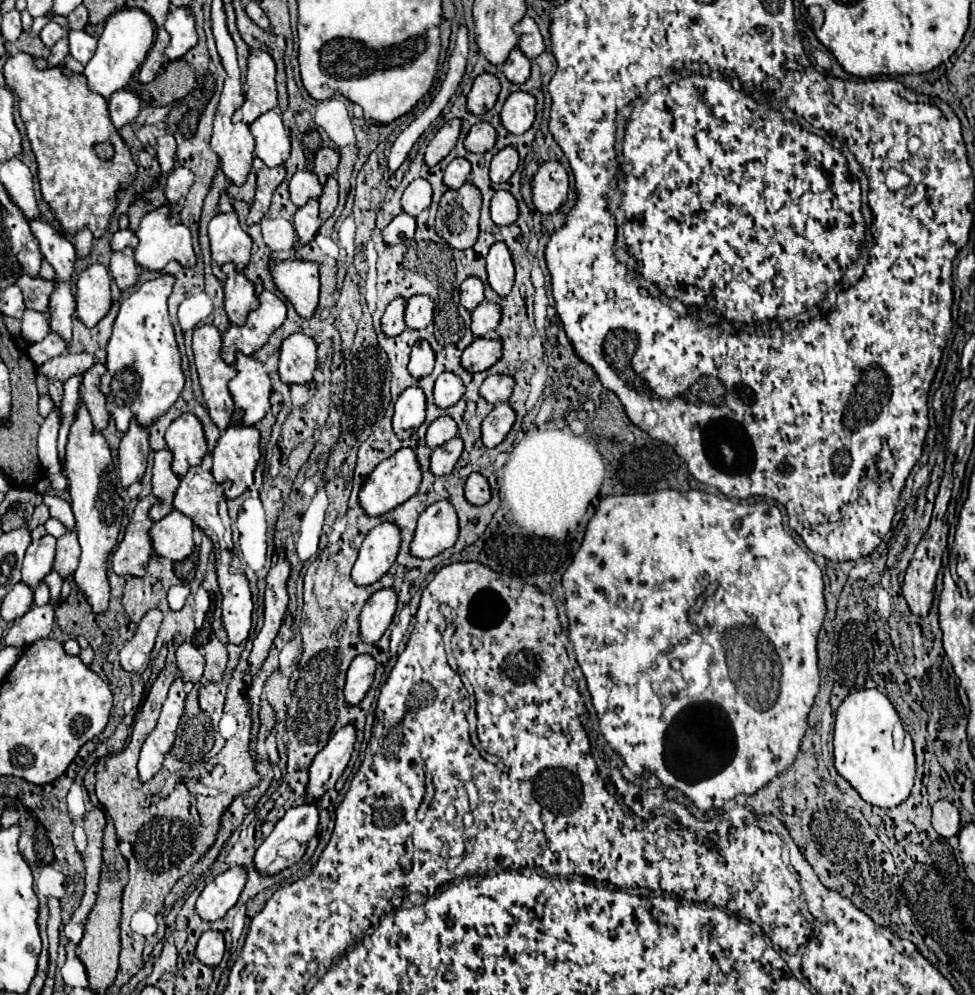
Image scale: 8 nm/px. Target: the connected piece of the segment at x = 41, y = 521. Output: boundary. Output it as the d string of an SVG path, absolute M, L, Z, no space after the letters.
M41 503L35 507L34 513L31 517L31 522L29 522L29 528L32 531L38 525L44 525L49 518L50 514L48 507Z

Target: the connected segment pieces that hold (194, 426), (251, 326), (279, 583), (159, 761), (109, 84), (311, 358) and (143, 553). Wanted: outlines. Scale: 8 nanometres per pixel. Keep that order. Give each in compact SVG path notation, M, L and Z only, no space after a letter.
M183 413L175 419L165 433L165 441L173 453L173 471L179 477L183 477L189 467L199 465L207 453L203 425L193 413Z
M263 291L259 295L259 307L249 313L247 323L241 327L231 325L229 331L225 333L225 339L237 351L253 355L257 349L263 347L269 335L285 321L285 315L287 315L285 303L275 293Z
M279 553L277 563L273 563L269 575L267 575L267 589L265 589L265 623L263 629L259 631L257 639L253 641L253 651L249 655L249 671L255 675L255 671L261 667L265 661L269 647L273 645L273 639L279 633L283 615L289 605L289 595L287 595L287 581L289 581L289 571L291 565L285 557L285 553Z
M175 679L171 689L169 689L169 695L167 695L167 701L163 705L157 727L147 737L147 741L143 743L141 757L139 757L139 777L141 777L141 781L151 779L161 769L165 755L171 751L173 741L175 741L175 731L179 727L179 719L181 719L181 713L183 713L185 697L187 697L185 681Z
M123 9L113 13L105 23L95 55L85 65L85 71L83 71L83 75L87 77L89 89L101 93L105 99L109 99L109 95L113 95L115 91L125 89L133 79L133 75L139 71L143 59L147 57L147 51L153 45L153 37L155 37L155 25L151 23L145 11Z
M295 333L281 343L279 349L279 377L287 385L307 385L313 381L317 371L317 343L303 335Z
M155 495L139 499L135 513L125 529L125 537L111 555L111 567L117 575L145 575L147 561L153 555L153 541L149 539L149 529L153 527L153 521L149 519L149 509L153 507L153 503L157 503Z

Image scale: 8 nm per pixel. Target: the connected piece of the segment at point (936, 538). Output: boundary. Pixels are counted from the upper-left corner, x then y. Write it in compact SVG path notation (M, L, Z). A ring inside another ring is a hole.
M938 494L935 500L934 509L930 521L930 525L923 535L923 539L919 541L915 553L913 553L913 559L907 567L907 573L905 573L905 579L903 579L903 597L911 609L913 615L919 615L919 617L925 617L929 613L929 607L931 607L931 601L933 601L933 595L935 595L935 579L937 579L937 573L941 569L941 555L947 547L947 531L949 531L949 525L945 523L945 514L947 512L948 505L950 503L951 494Z

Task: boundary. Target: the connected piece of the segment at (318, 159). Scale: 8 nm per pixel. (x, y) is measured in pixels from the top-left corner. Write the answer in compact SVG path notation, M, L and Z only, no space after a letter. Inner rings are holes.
M321 147L315 155L315 173L321 181L321 185L325 185L327 177L333 175L337 171L337 165L339 165L339 153L331 147Z

